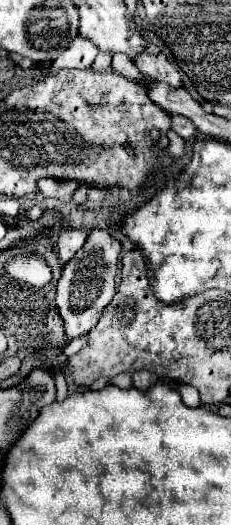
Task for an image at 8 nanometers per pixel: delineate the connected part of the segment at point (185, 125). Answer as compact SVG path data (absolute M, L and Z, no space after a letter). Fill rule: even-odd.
M173 115L173 131L179 137L183 137L185 141L189 141L197 135L197 129L195 129L193 121L189 121L185 115Z

